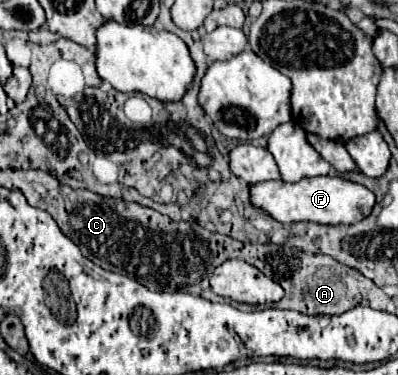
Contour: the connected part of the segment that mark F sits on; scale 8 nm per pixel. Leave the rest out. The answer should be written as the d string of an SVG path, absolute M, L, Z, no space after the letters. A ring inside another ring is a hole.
M305 177L297 183L285 181L263 181L249 185L251 205L269 213L279 223L295 223L295 221L313 221L321 225L343 225L343 223L357 223L365 219L373 205L375 195L357 183L345 181L341 177Z

